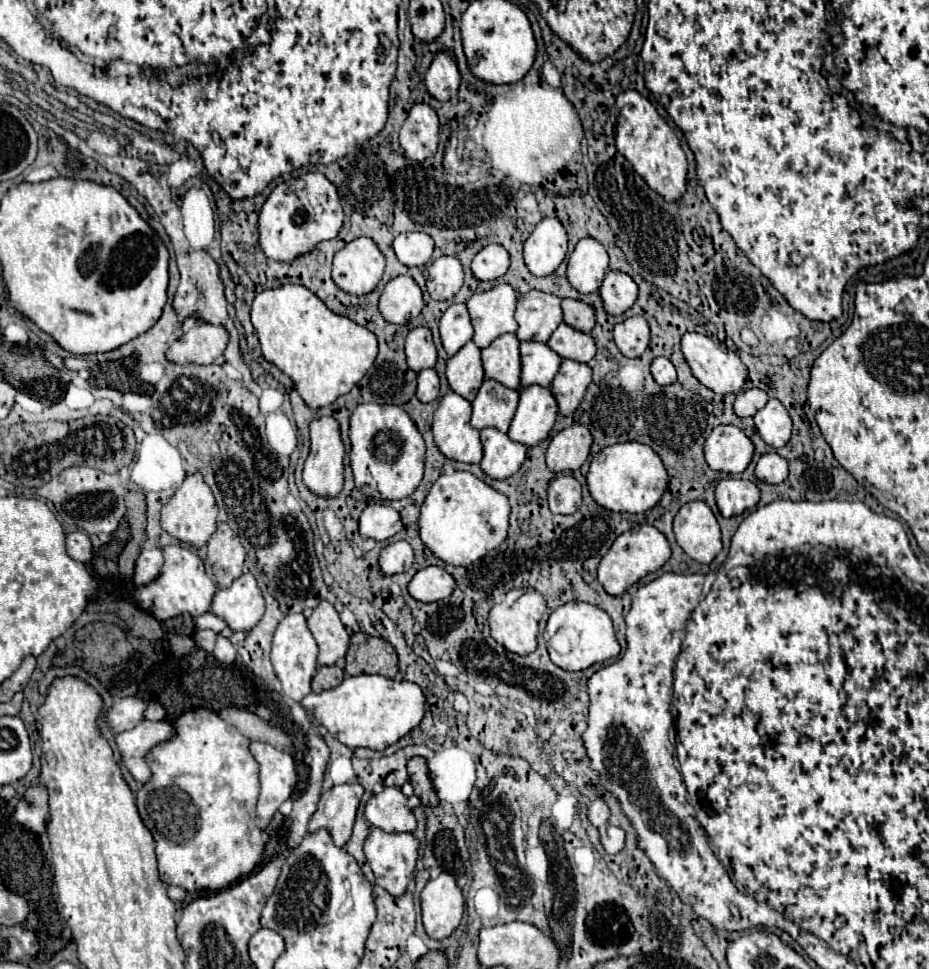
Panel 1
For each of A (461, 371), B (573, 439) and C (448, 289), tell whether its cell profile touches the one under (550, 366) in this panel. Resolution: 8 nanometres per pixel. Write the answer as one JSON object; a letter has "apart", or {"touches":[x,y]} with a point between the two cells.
{"A":"apart","B":"apart","C":"apart"}

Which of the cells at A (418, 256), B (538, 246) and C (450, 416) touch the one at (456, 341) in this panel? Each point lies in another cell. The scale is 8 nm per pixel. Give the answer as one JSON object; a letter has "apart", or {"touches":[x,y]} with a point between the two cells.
{"A":"apart","B":"apart","C":"apart"}

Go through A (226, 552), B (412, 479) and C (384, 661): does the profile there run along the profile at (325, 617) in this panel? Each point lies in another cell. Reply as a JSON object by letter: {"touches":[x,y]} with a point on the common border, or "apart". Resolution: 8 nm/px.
{"A":"apart","B":"apart","C":{"touches":[347,648]}}

